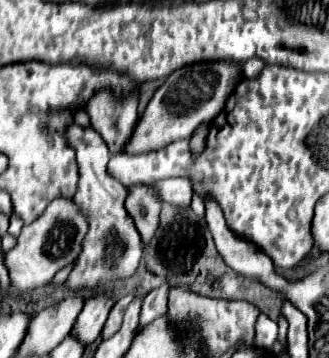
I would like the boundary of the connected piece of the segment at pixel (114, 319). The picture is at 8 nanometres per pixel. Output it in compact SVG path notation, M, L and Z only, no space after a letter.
M127 294L127 296L123 296L123 298L111 308L109 318L107 318L107 322L105 322L105 326L103 326L103 332L101 332L103 338L109 338L109 336L113 336L113 334L119 330L121 320L123 320L123 312L125 312L125 308L131 304L133 298L135 298L133 294Z

